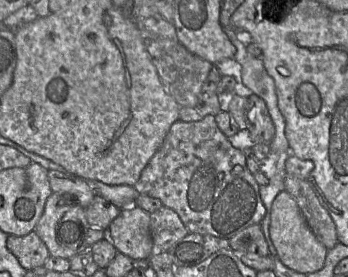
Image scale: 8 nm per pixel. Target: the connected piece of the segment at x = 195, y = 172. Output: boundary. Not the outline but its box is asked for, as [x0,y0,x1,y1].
[134,115,267,239]

